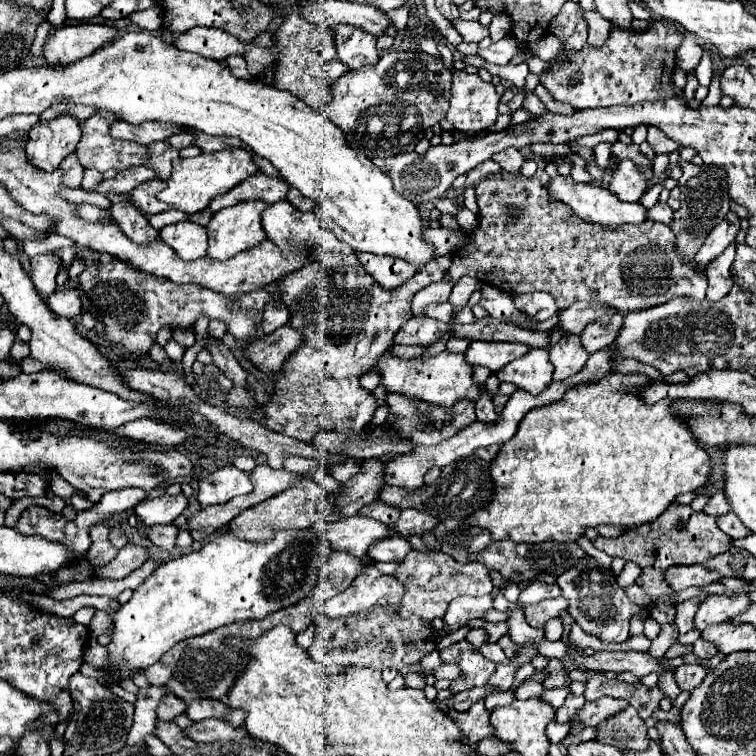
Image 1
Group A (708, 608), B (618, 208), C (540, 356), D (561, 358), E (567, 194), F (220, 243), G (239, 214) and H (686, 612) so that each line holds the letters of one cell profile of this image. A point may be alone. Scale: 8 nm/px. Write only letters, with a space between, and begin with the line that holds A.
A
B E
C
D
F G
H

